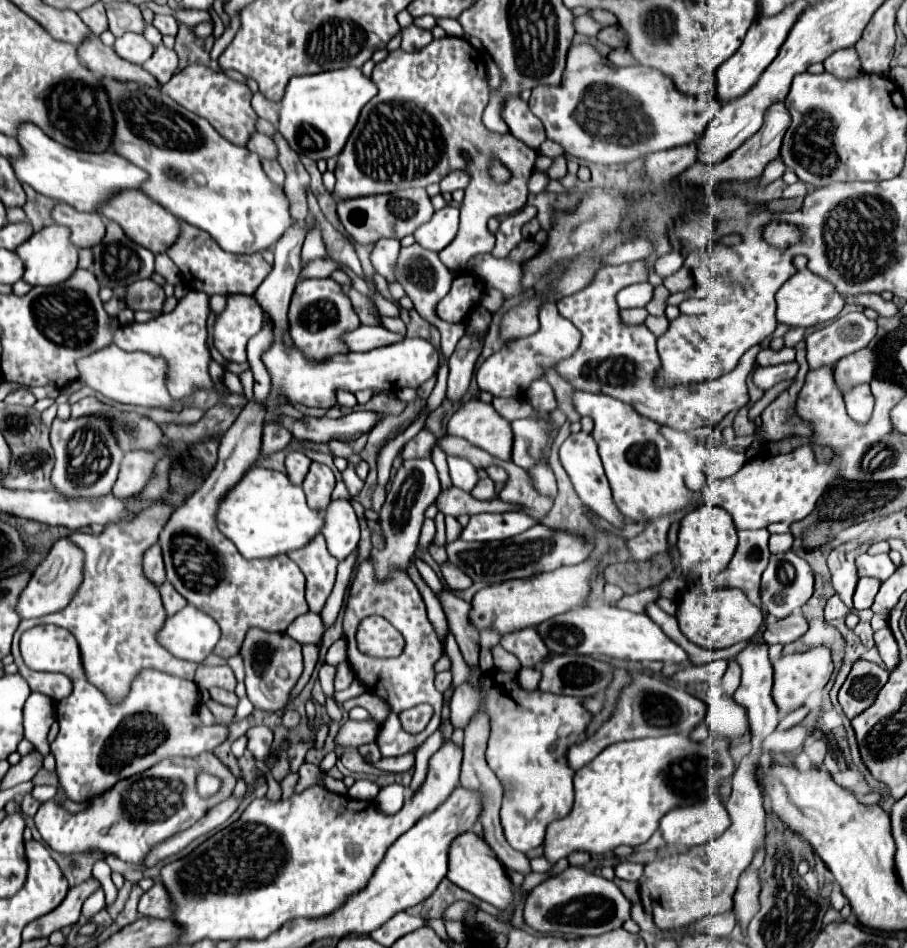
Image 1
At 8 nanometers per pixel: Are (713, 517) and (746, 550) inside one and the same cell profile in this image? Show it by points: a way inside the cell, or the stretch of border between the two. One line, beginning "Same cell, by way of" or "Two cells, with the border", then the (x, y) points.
Two cells, with the border (711, 577), (717, 576), (727, 569), (728, 562), (731, 562), (737, 550), (738, 532)

